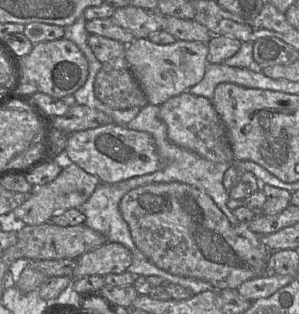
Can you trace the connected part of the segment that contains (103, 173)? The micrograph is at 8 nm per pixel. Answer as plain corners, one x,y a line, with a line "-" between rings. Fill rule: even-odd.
115,123
70,134
65,151
74,164
78,165
87,173
98,177
101,183
114,184
122,182
133,177
153,173
160,167
155,142
150,134
135,131
125,125

